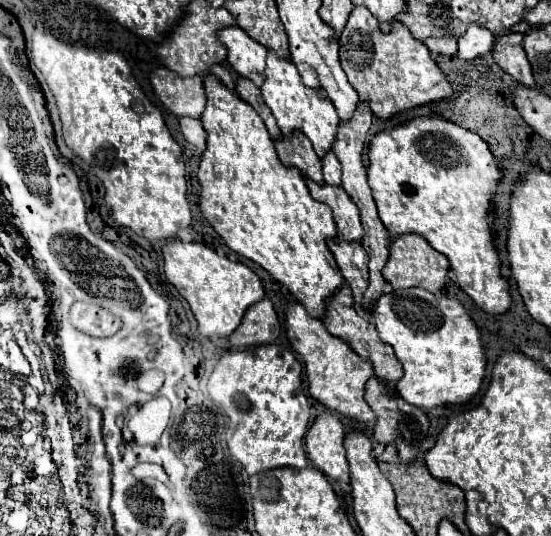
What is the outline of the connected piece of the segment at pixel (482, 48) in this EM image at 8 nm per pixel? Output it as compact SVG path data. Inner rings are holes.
M471 25L461 37L459 37L459 51L457 55L461 59L475 59L491 51L495 43L495 35L479 25Z

